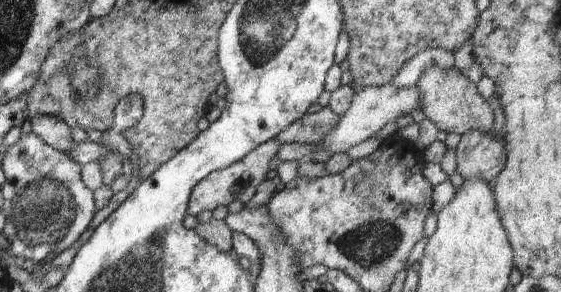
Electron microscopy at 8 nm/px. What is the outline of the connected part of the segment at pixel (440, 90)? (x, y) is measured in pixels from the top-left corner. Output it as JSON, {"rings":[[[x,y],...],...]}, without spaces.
{"rings":[[[440,66],[426,68],[418,80],[418,92],[420,92],[420,108],[426,119],[430,120],[438,130],[466,134],[471,130],[490,133],[493,131],[494,112],[490,104],[484,99],[473,83],[464,76],[456,67],[452,70],[444,70]]]}

